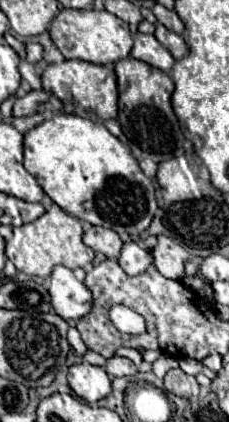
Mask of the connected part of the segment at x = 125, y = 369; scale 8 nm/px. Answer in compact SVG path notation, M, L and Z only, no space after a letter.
M111 357L107 361L107 367L105 371L109 373L109 377L133 377L137 373L137 367L133 365L131 359L127 357Z

